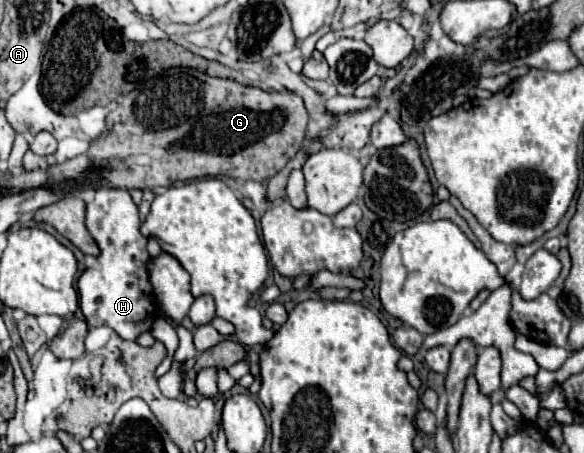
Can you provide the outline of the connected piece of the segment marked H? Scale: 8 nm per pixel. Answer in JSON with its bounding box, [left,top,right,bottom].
[77,188,159,340]

